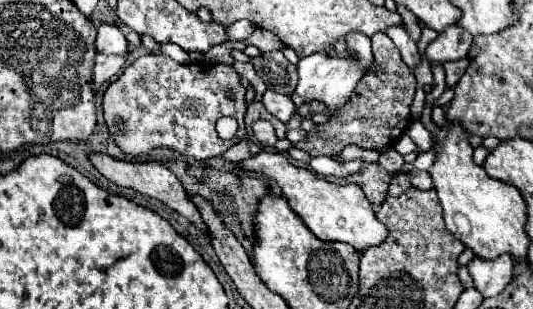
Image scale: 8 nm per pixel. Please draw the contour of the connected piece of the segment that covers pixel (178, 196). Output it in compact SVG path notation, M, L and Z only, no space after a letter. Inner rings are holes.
M90 153L90 161L92 161L92 165L94 165L108 181L112 181L112 183L116 183L116 185L122 185L122 187L130 187L130 189L134 189L134 191L138 191L138 193L142 193L142 195L146 195L146 197L154 197L154 199L166 203L170 209L178 211L182 217L186 217L190 223L194 223L202 233L208 233L208 227L204 225L204 221L202 221L202 217L200 217L196 205L190 201L190 197L188 197L188 193L184 191L182 183L180 183L178 177L176 177L168 167L164 167L162 163L128 163L128 161L116 161L116 159L112 159L112 157L108 157L108 155L102 155L102 153Z

